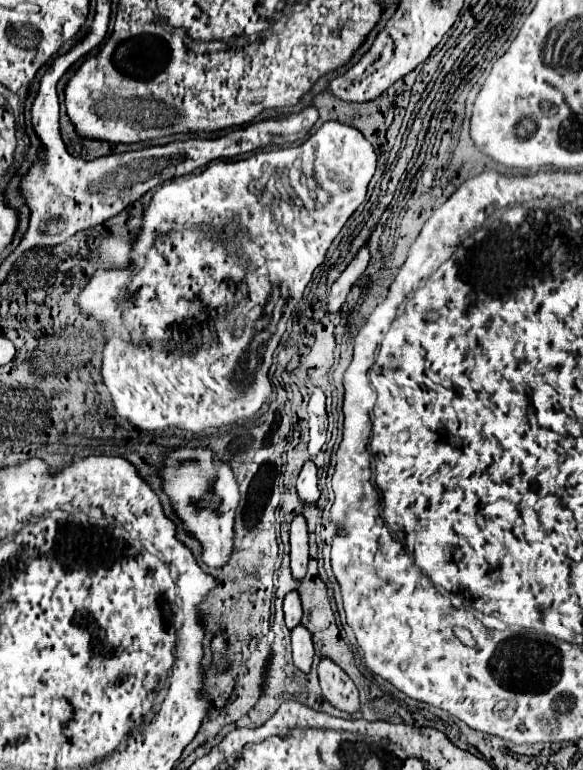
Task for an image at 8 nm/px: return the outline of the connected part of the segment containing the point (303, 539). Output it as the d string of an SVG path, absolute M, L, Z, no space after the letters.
M299 515L291 523L291 573L293 579L301 581L307 573L307 559L309 559L309 545L307 545L307 523Z

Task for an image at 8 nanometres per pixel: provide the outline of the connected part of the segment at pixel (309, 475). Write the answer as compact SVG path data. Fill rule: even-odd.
M307 461L297 477L297 495L303 505L315 505L319 501L319 489L317 489L317 467L313 461Z

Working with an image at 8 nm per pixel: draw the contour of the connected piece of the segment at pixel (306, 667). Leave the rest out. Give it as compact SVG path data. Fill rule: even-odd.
M297 625L291 631L291 643L293 643L293 663L295 663L295 667L303 673L309 673L311 663L313 663L311 633L303 625Z

